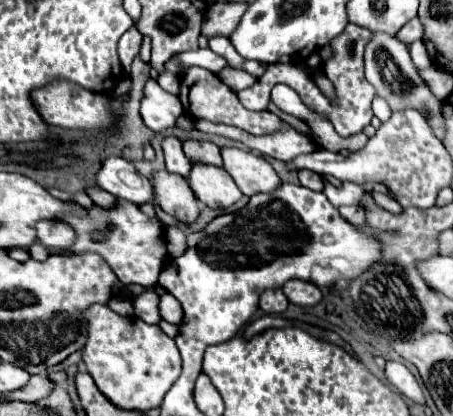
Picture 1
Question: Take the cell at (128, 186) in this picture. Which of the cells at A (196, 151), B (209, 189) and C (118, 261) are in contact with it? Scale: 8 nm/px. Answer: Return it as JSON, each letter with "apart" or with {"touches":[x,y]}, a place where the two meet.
{"A":"apart","B":"apart","C":{"touches":[129,201]}}

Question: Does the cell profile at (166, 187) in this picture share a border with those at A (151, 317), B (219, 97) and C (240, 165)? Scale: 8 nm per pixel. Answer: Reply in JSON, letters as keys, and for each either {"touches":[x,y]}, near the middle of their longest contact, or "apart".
{"A":"apart","B":"apart","C":"apart"}

